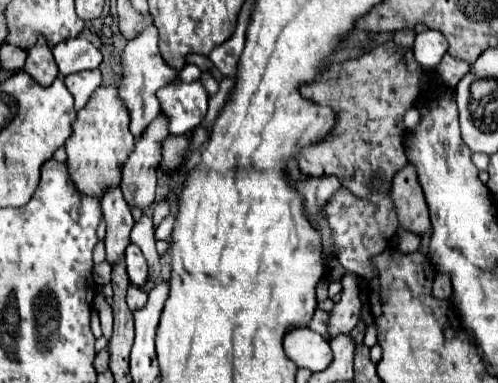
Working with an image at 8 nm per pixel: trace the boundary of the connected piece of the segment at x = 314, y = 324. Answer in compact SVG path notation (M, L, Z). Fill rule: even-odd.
M317 309L315 311L315 315L313 315L313 319L311 319L311 323L307 325L311 331L317 331L317 333L321 333L323 337L327 337L327 321L329 321L329 313L325 313L325 311L321 311L321 309Z

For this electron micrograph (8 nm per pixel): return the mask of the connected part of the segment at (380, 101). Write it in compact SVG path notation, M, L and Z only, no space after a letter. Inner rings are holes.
M393 41L375 47L361 59L329 65L325 81L317 79L299 87L299 93L305 99L319 105L325 101L325 107L329 107L335 115L331 133L323 141L301 149L297 155L301 173L311 177L335 175L341 185L357 197L369 195L371 183L381 191L387 191L393 175L407 165L407 159L403 159L405 111L415 105L419 93L427 89L427 83L435 81L455 87L469 67L471 65L467 61L455 59L447 53L435 71L423 71L415 61L413 51L399 49Z

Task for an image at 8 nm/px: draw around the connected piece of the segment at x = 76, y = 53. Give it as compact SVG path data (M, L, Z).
M75 37L75 39L67 39L59 43L53 49L53 55L59 65L59 73L63 77L69 73L95 69L101 65L101 51L83 37Z

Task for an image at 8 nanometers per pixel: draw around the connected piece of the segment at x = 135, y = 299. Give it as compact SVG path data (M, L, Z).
M129 287L129 289L127 289L127 307L129 307L131 311L141 309L145 303L147 303L147 293L143 293L143 291L137 289L137 287Z

